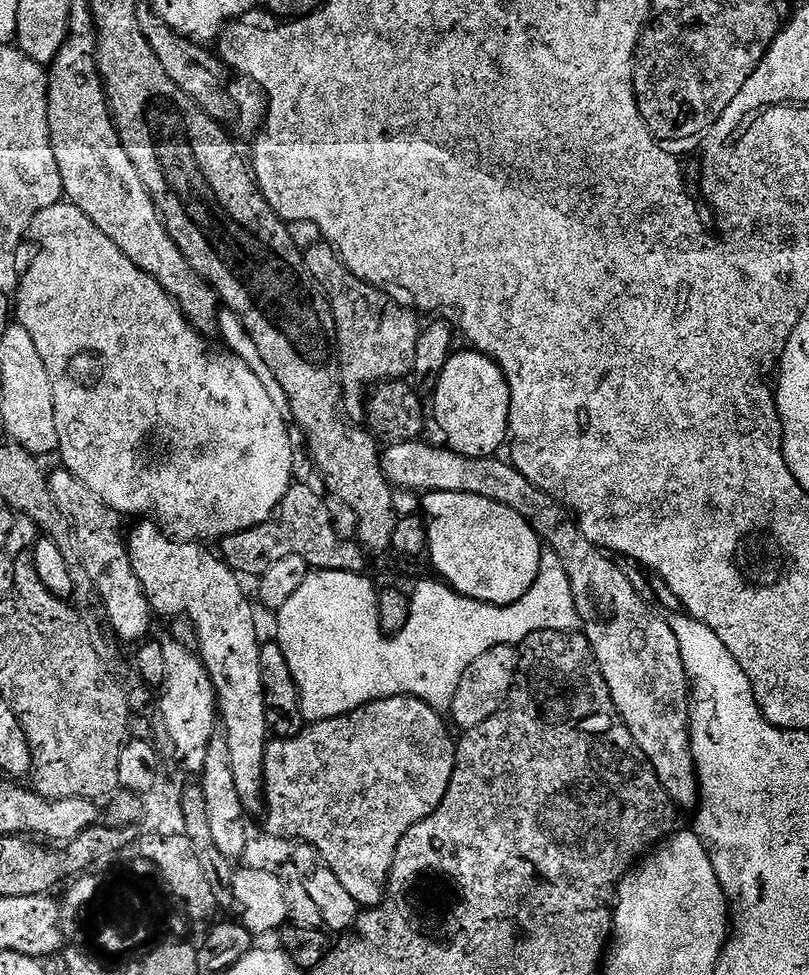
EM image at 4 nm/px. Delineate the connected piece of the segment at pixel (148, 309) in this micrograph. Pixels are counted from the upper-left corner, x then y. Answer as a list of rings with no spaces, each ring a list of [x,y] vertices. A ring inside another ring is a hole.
[[[61,202],[39,212],[32,219],[30,236],[31,239],[36,239],[40,253],[33,258],[28,269],[23,269],[20,287],[14,293],[14,316],[24,325],[26,334],[34,338],[34,346],[43,349],[46,345],[47,348],[48,340],[49,349],[44,352],[44,361],[48,364],[52,389],[59,389],[60,384],[68,387],[66,442],[61,443],[58,449],[58,456],[64,459],[61,460],[63,467],[73,472],[82,482],[86,482],[86,486],[90,486],[90,490],[94,490],[94,494],[98,494],[98,498],[102,498],[106,506],[125,517],[147,518],[159,524],[169,536],[177,540],[216,542],[225,536],[245,532],[269,520],[294,483],[292,471],[296,468],[296,456],[292,453],[292,436],[288,433],[289,421],[285,413],[280,412],[278,406],[274,406],[270,394],[266,394],[266,386],[262,386],[258,374],[254,374],[254,370],[250,370],[246,362],[239,360],[227,348],[215,348],[208,341],[211,339],[202,339],[201,333],[184,317],[182,310],[170,298],[170,294],[166,294],[166,290],[162,290],[162,286],[158,286],[158,282],[154,282],[150,274],[134,266],[134,262],[130,262],[130,258],[126,258],[126,254],[122,254],[122,250],[118,250],[118,246],[114,246],[114,242],[110,242],[110,238],[106,238],[106,234],[102,234],[102,230],[98,230],[98,226],[94,226],[94,222],[90,222],[90,218],[86,218],[86,214],[82,214],[82,210],[78,210],[74,205]],[[199,340],[204,341],[200,344],[200,352],[196,352],[192,344],[198,343]]]

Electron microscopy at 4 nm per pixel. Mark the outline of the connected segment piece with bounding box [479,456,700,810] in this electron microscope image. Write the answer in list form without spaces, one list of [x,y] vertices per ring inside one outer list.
[[[496,456],[480,458],[479,499],[506,506],[526,518],[526,522],[539,534],[547,551],[558,554],[558,562],[562,562],[562,570],[566,570],[566,578],[570,578],[570,590],[574,594],[580,615],[582,635],[590,642],[596,660],[600,663],[616,713],[624,719],[624,724],[630,730],[634,742],[638,742],[642,754],[646,754],[650,766],[654,766],[654,774],[658,774],[658,782],[662,782],[672,803],[680,810],[695,809],[700,803],[700,779],[692,753],[690,685],[682,662],[682,650],[678,650],[678,638],[674,638],[674,630],[670,630],[667,619],[653,605],[647,604],[638,590],[634,590],[634,586],[630,586],[628,572],[620,569],[609,553],[590,542],[586,534],[582,534],[575,515],[561,501],[530,482],[530,478],[526,478],[526,474],[519,472],[507,459],[500,459]]]

